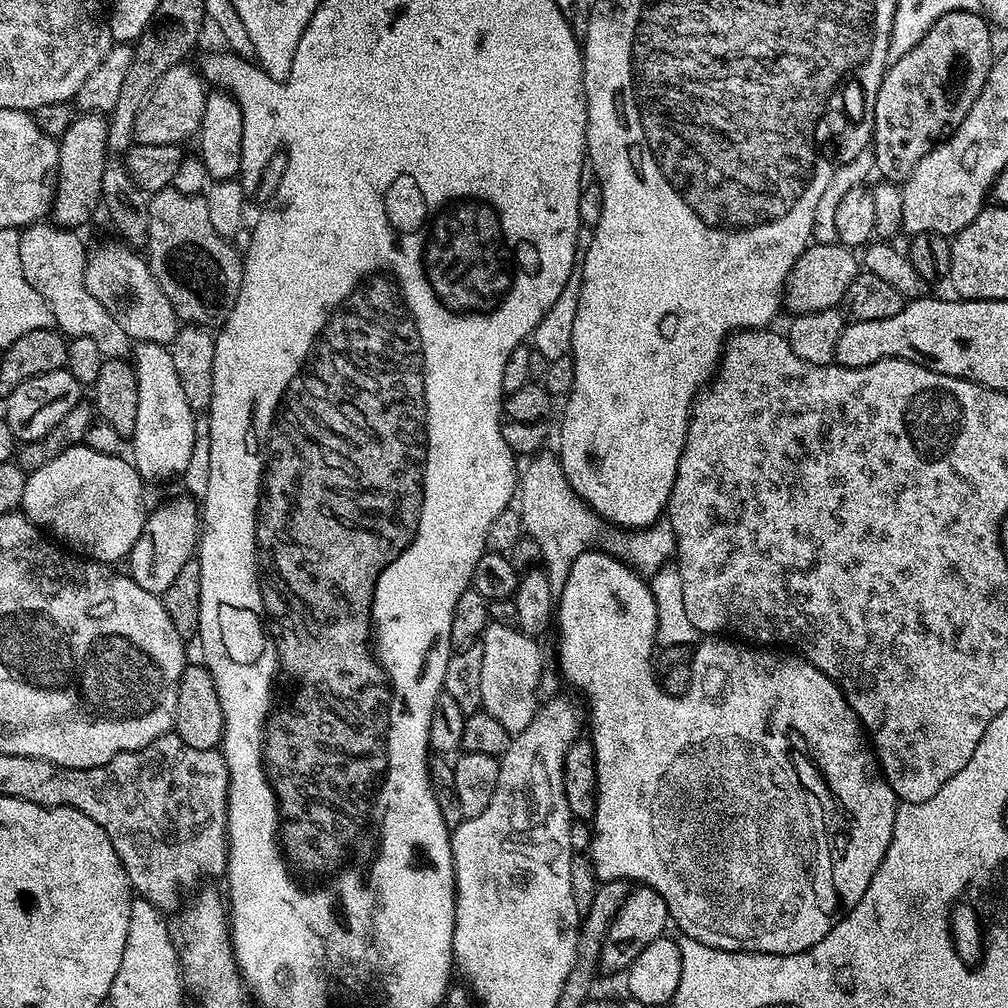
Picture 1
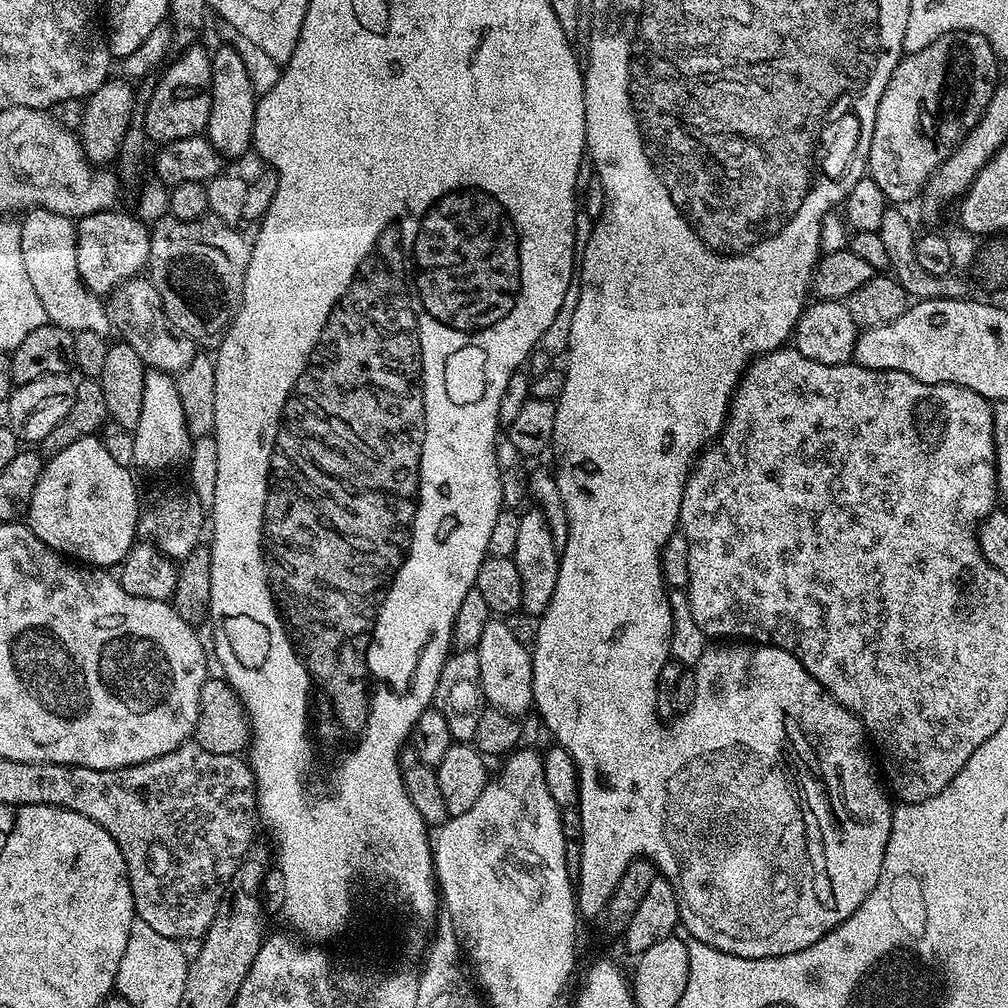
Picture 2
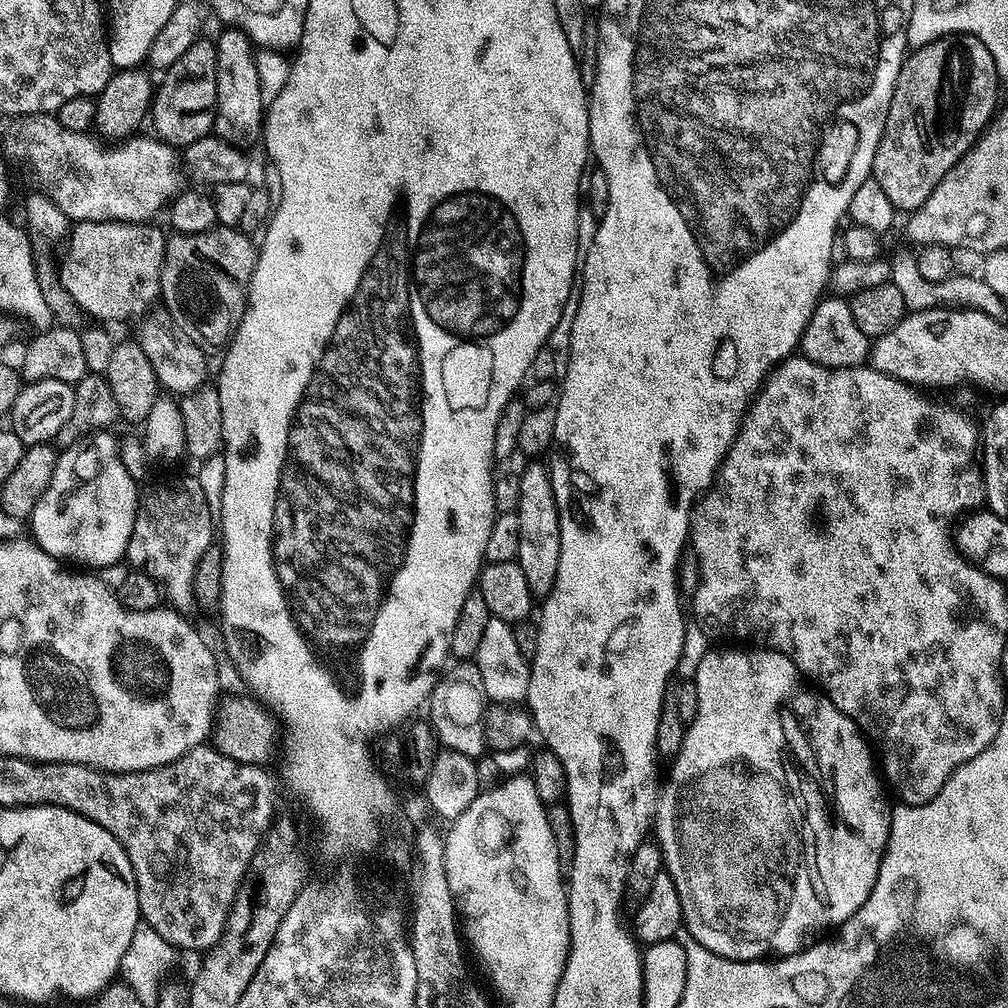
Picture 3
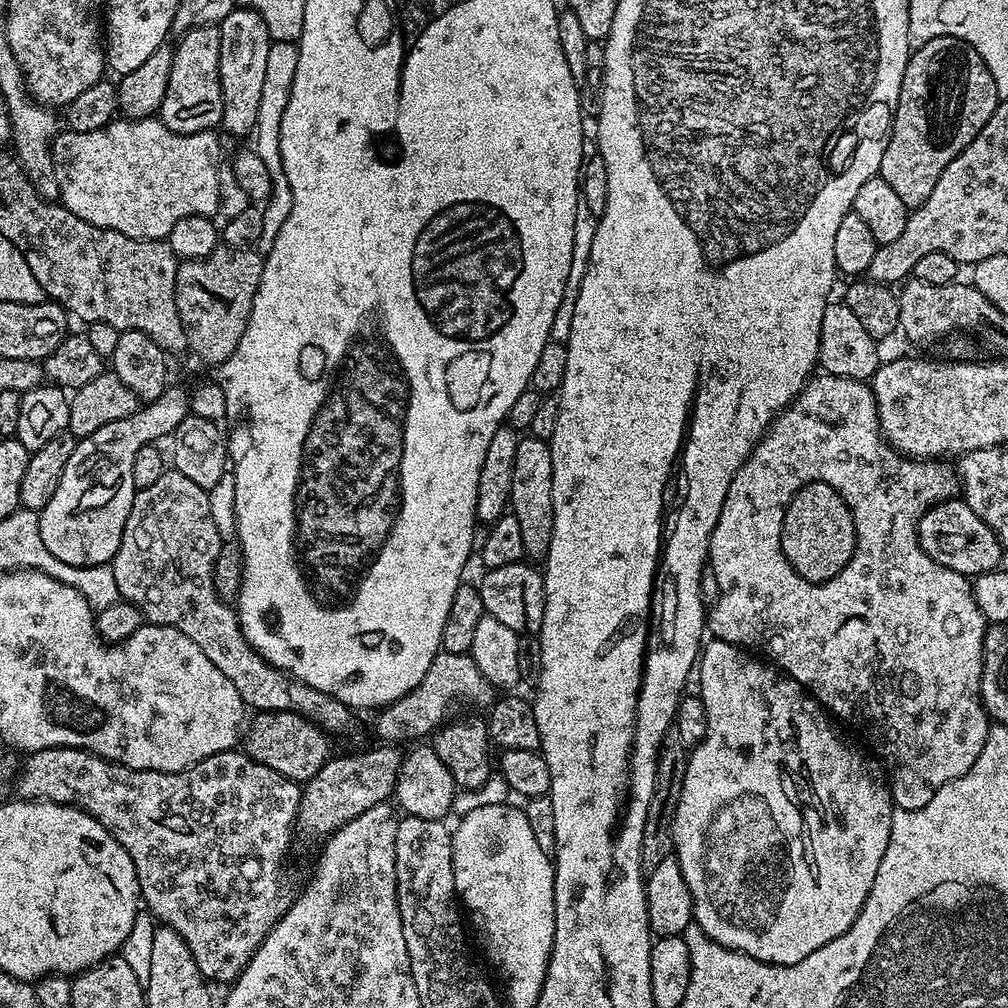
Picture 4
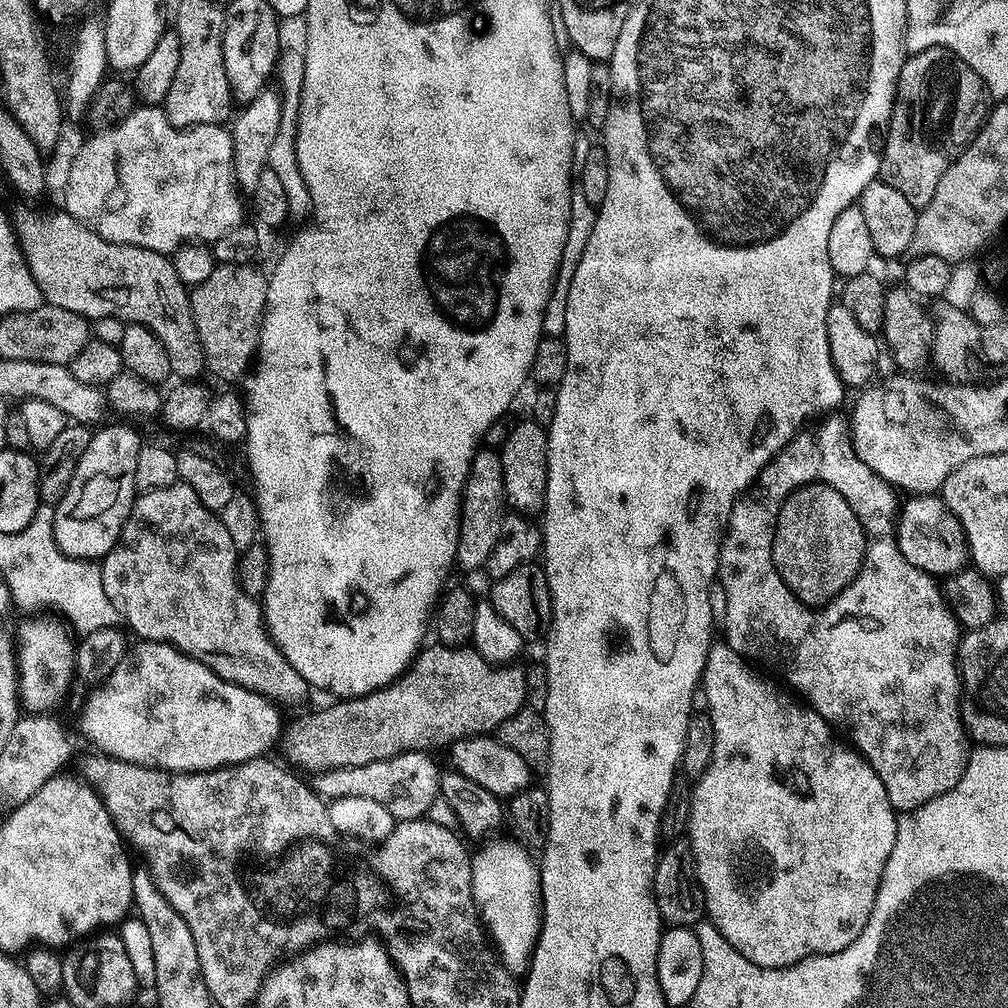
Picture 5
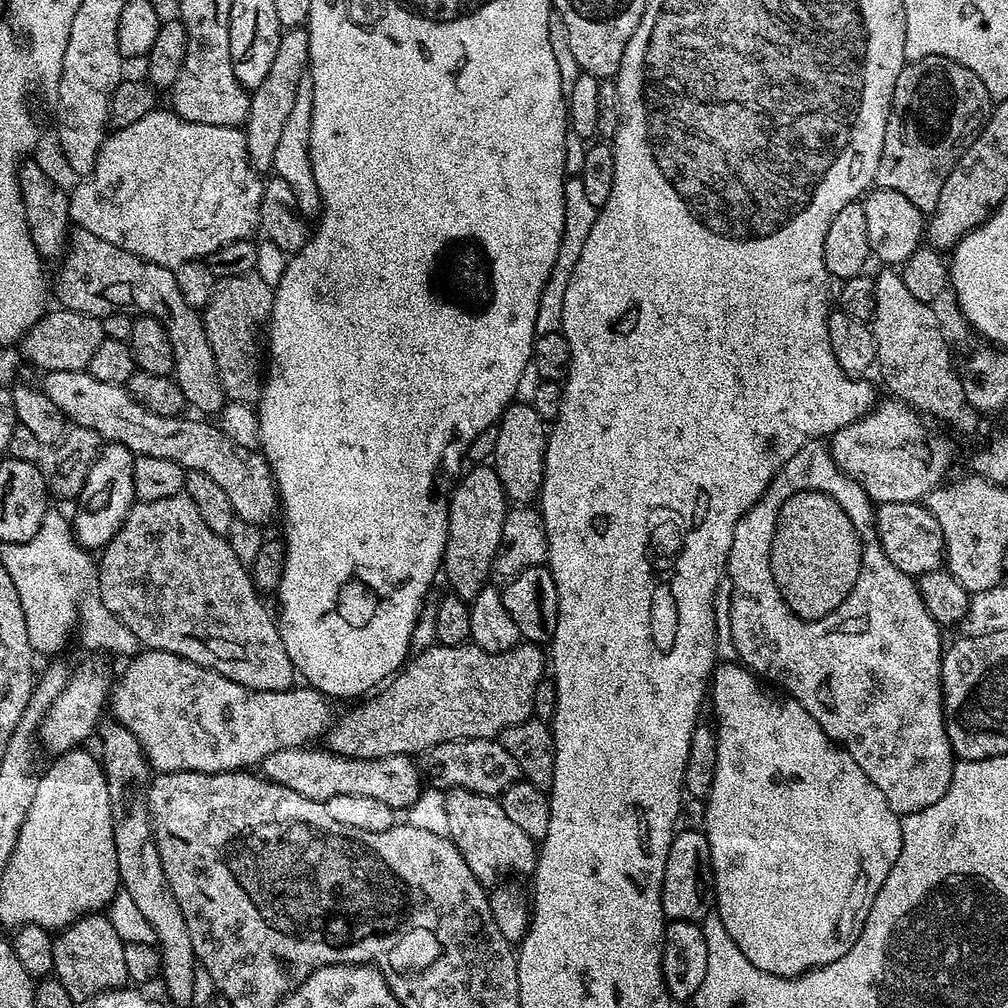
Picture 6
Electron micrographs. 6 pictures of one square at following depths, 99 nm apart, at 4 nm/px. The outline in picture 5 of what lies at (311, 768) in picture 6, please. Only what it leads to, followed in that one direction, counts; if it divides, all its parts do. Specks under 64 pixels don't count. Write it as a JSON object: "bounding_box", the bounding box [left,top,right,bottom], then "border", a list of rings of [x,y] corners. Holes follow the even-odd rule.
{"bounding_box":[314,752,441,822],"border":[[[403,752],[366,766],[335,768],[315,777],[314,791],[328,802],[338,798],[374,798],[374,802],[382,802],[398,822],[419,820],[429,815],[431,804],[440,796],[441,769],[436,768],[432,758],[427,752]]]}

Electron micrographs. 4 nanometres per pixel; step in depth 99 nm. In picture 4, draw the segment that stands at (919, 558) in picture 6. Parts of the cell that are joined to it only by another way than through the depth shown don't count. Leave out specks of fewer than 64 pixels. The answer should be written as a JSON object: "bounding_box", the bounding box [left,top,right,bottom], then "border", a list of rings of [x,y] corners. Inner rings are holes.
{"bounding_box":[918,498,1006,578],"border":[[[963,498],[944,500],[932,507],[920,520],[918,538],[920,549],[934,558],[934,562],[969,578],[980,576],[983,572],[997,571],[1001,567],[1000,559],[1006,556],[996,532],[990,530],[990,526],[986,526],[974,510],[970,510]]]}

